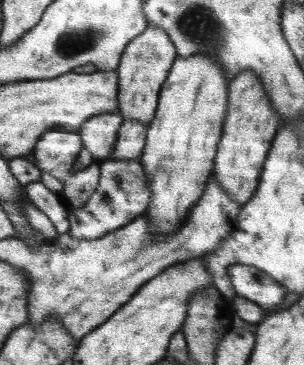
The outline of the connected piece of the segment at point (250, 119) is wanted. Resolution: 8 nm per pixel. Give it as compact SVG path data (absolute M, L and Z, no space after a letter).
M252 69L244 72L246 74L238 74L238 78L232 80L229 88L229 114L221 136L222 146L217 148L217 169L214 172L216 181L242 205L257 192L269 150L281 122L281 117L275 112L262 87L261 78Z

